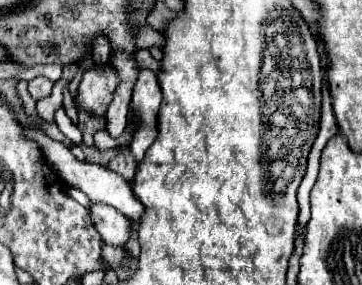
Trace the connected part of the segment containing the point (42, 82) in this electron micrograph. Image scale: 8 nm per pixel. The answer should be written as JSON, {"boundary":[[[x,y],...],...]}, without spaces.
{"boundary":[[[38,75],[38,77],[34,77],[34,79],[28,83],[28,91],[30,91],[32,99],[34,99],[34,101],[38,101],[38,99],[42,99],[42,97],[48,97],[48,95],[50,95],[52,85],[54,85],[54,83],[52,83],[48,77]]]}

